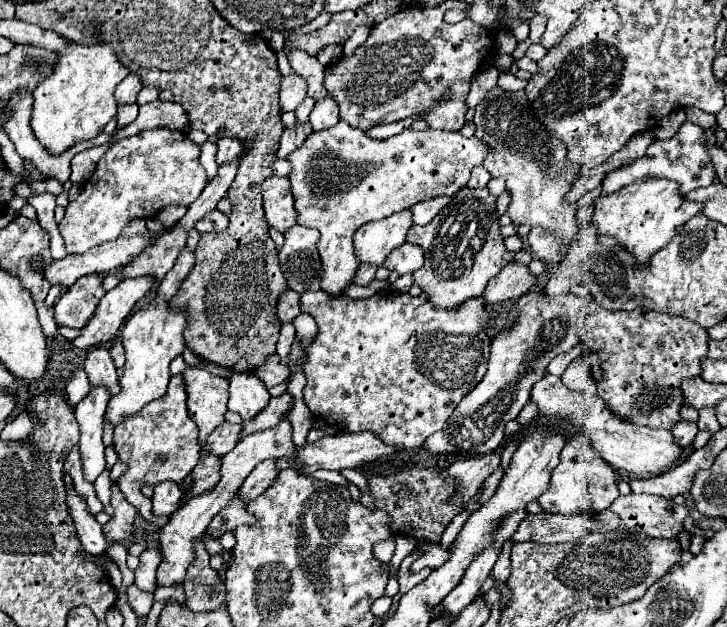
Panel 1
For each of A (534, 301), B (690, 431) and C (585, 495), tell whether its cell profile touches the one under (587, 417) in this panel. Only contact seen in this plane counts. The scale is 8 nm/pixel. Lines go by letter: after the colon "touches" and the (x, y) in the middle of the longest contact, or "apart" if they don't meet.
A: touches (535, 384)
B: touches (675, 439)
C: touches (595, 449)

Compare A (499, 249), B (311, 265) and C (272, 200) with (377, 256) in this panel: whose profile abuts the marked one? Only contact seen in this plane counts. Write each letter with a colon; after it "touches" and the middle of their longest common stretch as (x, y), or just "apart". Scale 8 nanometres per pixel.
A: touches (407, 232)
B: apart
C: apart

